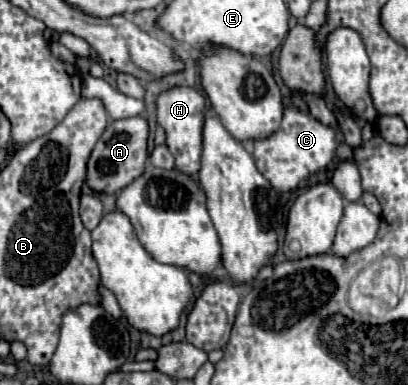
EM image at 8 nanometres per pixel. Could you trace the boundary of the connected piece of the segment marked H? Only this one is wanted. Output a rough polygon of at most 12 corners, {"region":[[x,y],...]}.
{"region":[[175,87],[157,99],[175,167],[197,177],[205,97]]}

